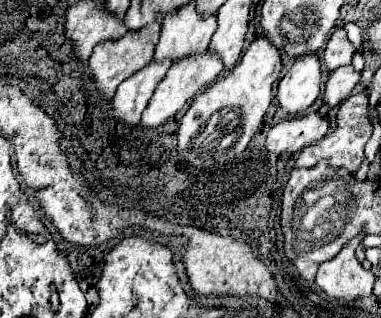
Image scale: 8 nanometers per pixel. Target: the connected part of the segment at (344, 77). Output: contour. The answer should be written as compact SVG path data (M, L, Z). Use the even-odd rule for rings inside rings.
M352 65L338 67L334 73L330 73L330 79L326 81L324 103L330 107L340 105L350 95L350 91L358 85L358 81L360 81L360 73L356 73Z

